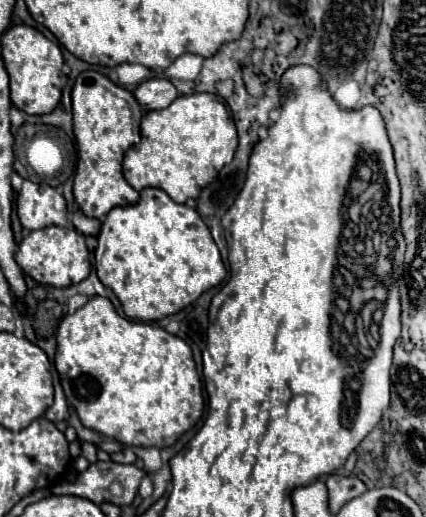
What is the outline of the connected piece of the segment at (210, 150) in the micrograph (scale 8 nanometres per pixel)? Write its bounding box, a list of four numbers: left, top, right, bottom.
[123,93,237,203]

